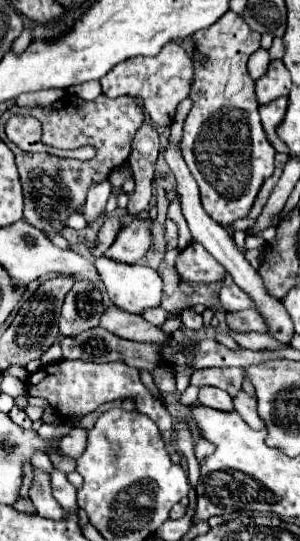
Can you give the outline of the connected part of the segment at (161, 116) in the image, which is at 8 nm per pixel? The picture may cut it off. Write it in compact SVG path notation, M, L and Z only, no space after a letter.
M168 43L154 57L132 57L128 61L122 61L110 73L106 73L100 79L100 83L102 83L104 95L108 95L108 97L134 95L136 99L142 101L144 111L150 115L150 119L156 125L170 125L174 119L176 105L182 99L186 99L188 91L190 91L192 59L178 43Z

